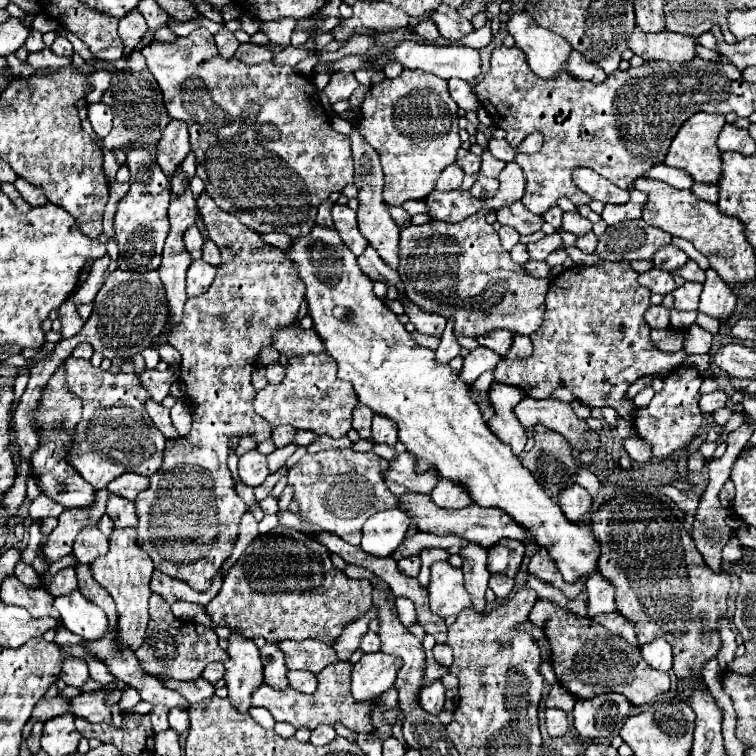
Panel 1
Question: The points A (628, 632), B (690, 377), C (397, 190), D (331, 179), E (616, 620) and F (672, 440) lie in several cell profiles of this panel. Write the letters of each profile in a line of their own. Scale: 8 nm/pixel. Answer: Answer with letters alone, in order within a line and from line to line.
A E
B F
C
D

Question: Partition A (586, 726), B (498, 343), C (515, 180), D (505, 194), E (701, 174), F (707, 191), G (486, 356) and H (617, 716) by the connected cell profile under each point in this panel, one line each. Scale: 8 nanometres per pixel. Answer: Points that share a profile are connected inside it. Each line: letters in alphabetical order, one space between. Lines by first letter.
A H
B
C D
E
F
G

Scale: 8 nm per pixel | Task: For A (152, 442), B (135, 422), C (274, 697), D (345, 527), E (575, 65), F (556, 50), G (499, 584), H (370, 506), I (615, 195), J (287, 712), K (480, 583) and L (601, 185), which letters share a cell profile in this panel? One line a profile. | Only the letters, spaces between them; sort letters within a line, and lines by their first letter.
A B
C J
D H
E
F
G
I L
K

